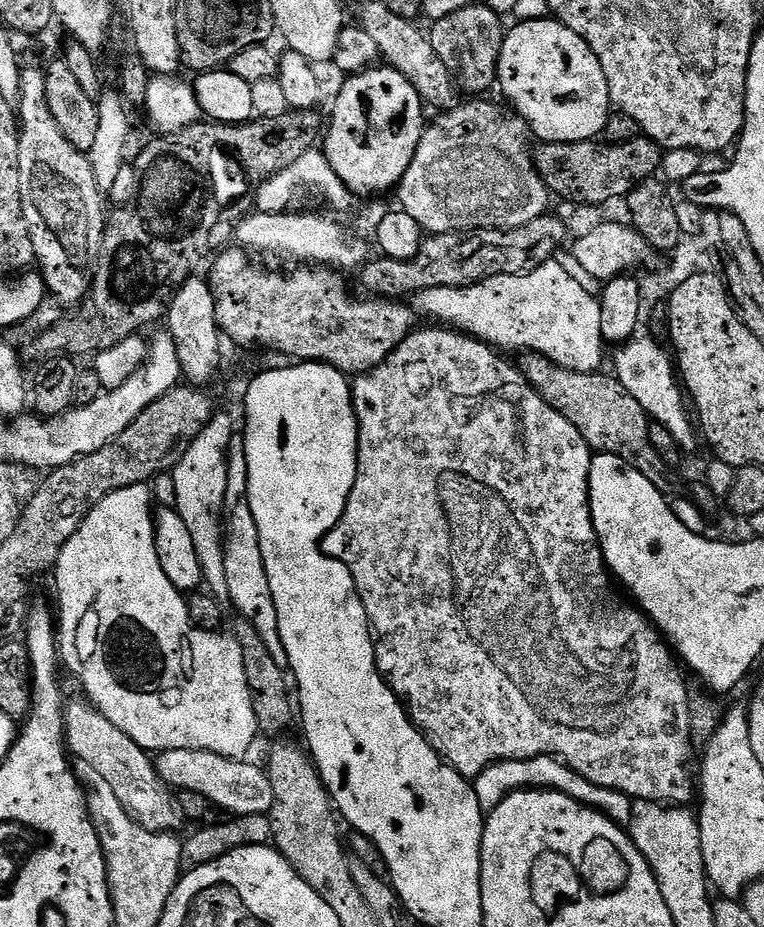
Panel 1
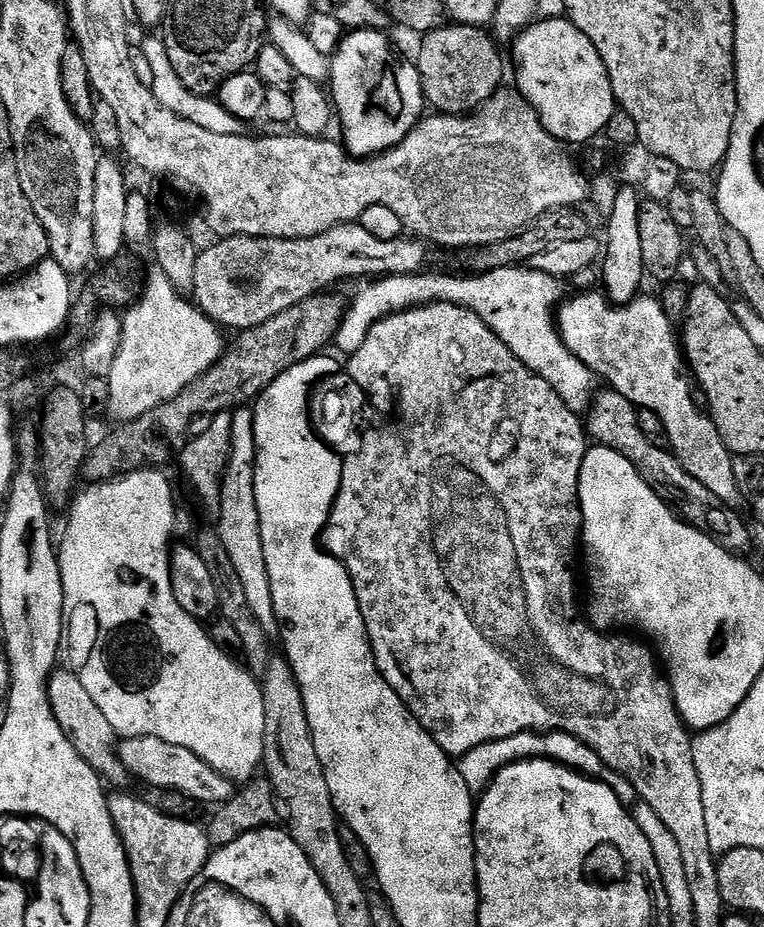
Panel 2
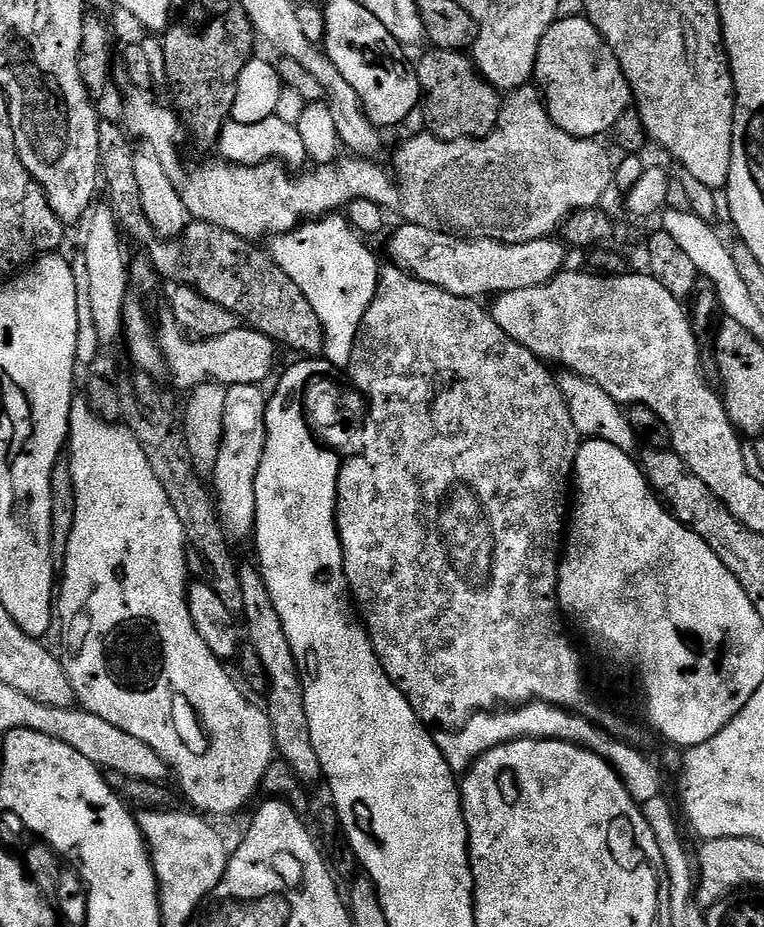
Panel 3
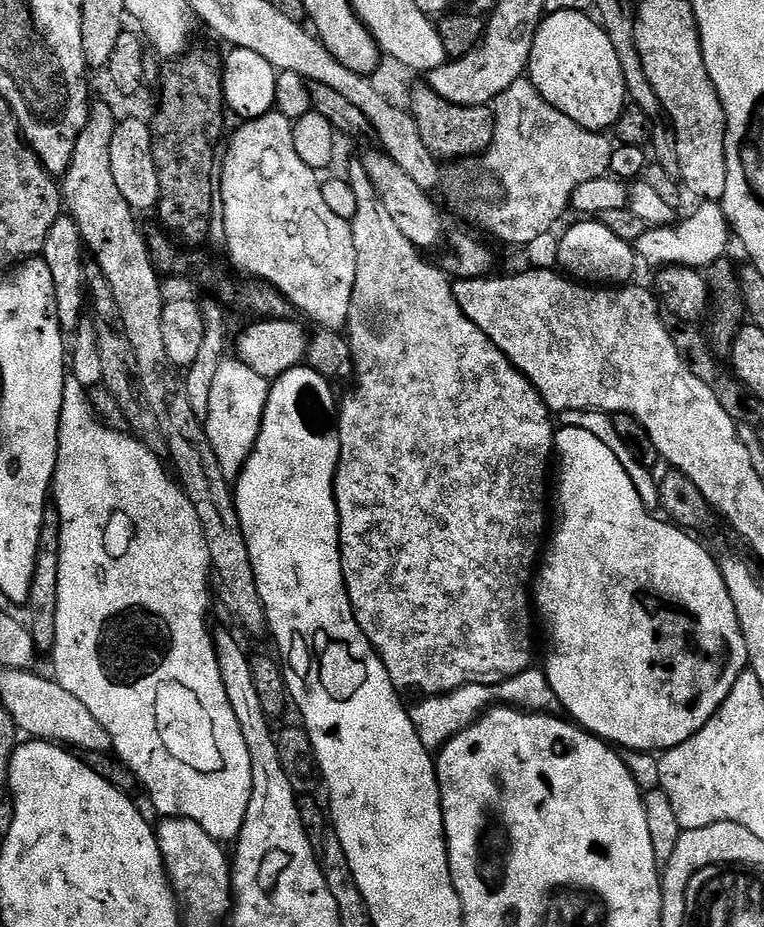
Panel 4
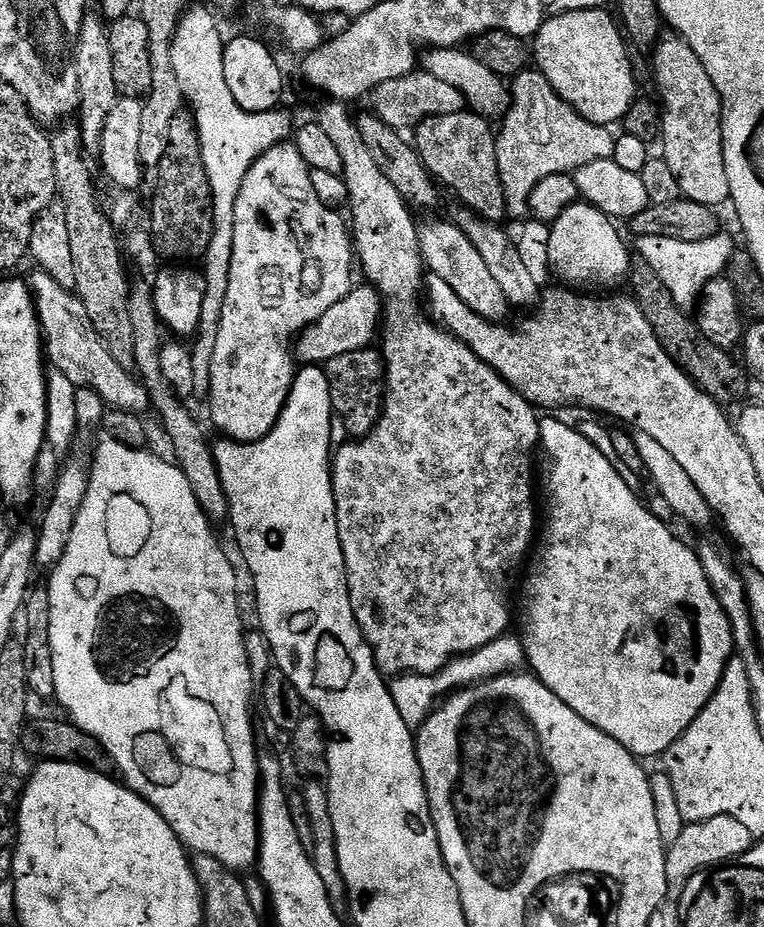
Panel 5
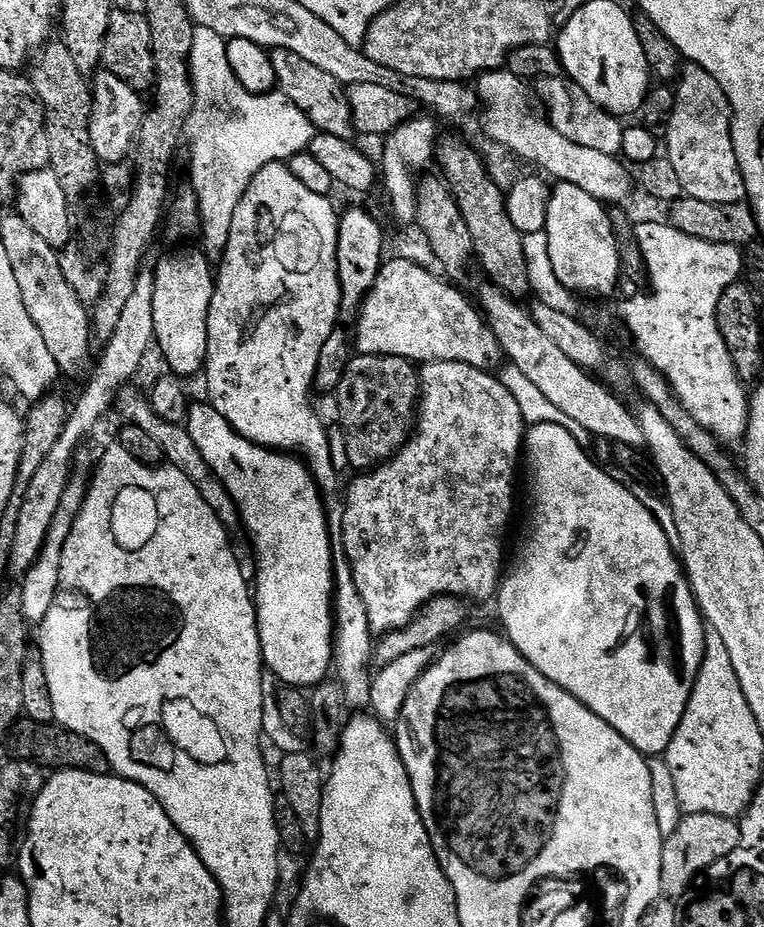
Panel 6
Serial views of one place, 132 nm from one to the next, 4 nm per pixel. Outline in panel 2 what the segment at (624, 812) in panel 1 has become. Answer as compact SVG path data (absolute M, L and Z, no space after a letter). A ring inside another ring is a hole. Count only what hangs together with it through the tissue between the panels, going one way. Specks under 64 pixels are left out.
M523 732L522 734L510 734L510 738L498 738L494 742L486 742L482 746L474 746L465 756L459 757L458 767L462 774L466 786L474 794L479 794L487 790L490 782L499 774L503 768L510 766L519 760L552 760L555 764L562 764L565 768L572 768L575 772L580 772L592 780L600 780L614 794L618 794L618 802L626 806L637 803L638 797L634 786L622 774L610 770L586 742L574 738L565 732Z

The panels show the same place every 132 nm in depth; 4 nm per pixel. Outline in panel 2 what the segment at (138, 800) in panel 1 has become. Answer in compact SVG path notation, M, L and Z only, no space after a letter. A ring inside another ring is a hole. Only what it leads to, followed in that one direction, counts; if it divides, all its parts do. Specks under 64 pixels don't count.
M57 670L52 673L52 677L48 680L48 701L58 726L62 726L66 738L70 738L74 750L78 750L80 757L113 789L127 789L130 777L126 766L122 766L120 761L118 733L114 730L114 726L110 726L106 714L102 714L102 710L98 710L94 698L90 698L86 686L82 686L82 682L76 677L75 672Z

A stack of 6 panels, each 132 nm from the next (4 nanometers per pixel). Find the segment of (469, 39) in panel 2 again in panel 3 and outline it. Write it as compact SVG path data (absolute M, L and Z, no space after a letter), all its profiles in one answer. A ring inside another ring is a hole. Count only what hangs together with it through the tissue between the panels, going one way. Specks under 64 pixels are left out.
M436 48L414 64L420 83L424 124L439 140L481 140L498 126L502 96L496 87L485 82L475 64L465 53Z

